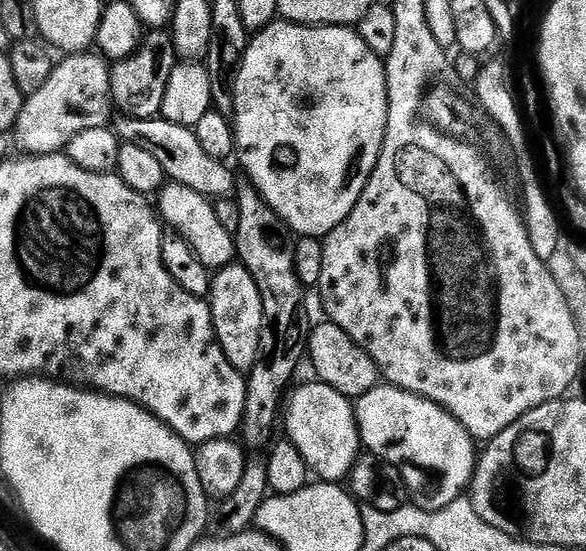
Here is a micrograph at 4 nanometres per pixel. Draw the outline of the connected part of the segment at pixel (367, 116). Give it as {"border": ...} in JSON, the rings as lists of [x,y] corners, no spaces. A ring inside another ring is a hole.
{"border":[[[278,18],[272,24],[262,28],[250,39],[237,66],[233,82],[233,138],[235,141],[236,159],[241,159],[245,167],[248,183],[256,188],[257,193],[275,210],[290,229],[293,228],[301,238],[324,238],[335,226],[339,226],[351,214],[355,202],[365,189],[369,175],[381,153],[385,141],[385,127],[387,126],[387,82],[385,81],[385,65],[382,57],[367,50],[367,44],[357,31],[349,26],[310,26],[308,24],[294,24],[284,18]]]}

